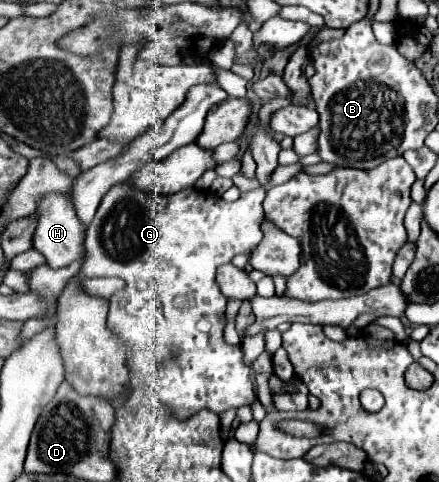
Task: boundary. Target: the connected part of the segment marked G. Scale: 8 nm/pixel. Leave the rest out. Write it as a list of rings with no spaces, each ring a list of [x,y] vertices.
[[[125,180],[103,196],[95,218],[87,228],[83,276],[115,276],[125,282],[125,288],[115,292],[109,300],[109,326],[127,344],[125,366],[131,358],[137,386],[155,390],[161,402],[169,404],[173,414],[181,420],[203,408],[221,414],[229,408],[241,408],[257,400],[251,368],[243,362],[241,346],[231,346],[223,338],[227,298],[215,282],[215,272],[221,264],[231,262],[237,254],[251,252],[263,240],[263,200],[263,188],[241,194],[237,202],[225,202],[221,196],[197,188],[185,188],[175,194],[157,194],[141,190]]]

